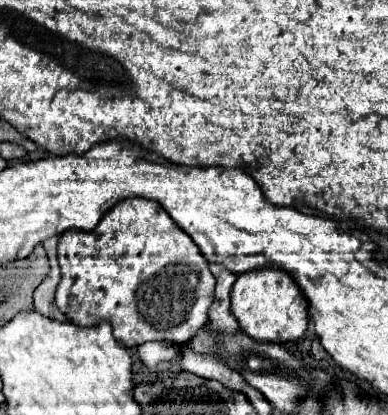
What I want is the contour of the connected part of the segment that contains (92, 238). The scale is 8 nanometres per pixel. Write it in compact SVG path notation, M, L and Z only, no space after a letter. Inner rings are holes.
M126 198L122 200L120 204L116 204L102 220L100 224L96 226L94 232L78 232L78 230L68 230L64 232L58 240L58 264L60 264L61 280L56 289L56 306L60 308L62 314L70 316L70 320L78 326L90 326L92 324L98 324L98 320L108 320L114 328L114 338L124 344L126 348L132 348L132 346L140 346L148 340L168 340L168 342L174 342L174 344L186 344L204 324L208 324L208 310L210 310L210 304L212 304L212 296L214 296L214 276L208 268L208 262L200 262L200 264L172 264L172 252L176 250L174 246L180 248L180 244L194 244L190 240L190 236L186 236L186 232L182 232L182 228L178 228L174 224L174 220L170 220L170 216L166 214L166 210L158 204L158 202L152 202L152 200L146 200L146 198Z

